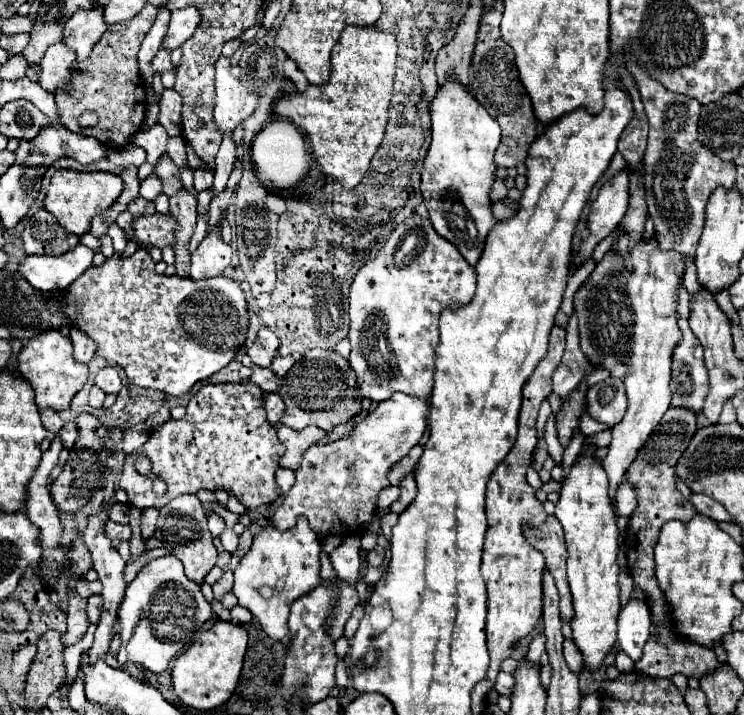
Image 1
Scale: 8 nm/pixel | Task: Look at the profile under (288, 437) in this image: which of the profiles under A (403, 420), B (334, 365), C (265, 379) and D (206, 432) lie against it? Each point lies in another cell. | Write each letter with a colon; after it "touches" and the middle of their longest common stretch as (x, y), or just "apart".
A: touches (305, 451)
B: touches (305, 427)
C: apart
D: touches (282, 444)

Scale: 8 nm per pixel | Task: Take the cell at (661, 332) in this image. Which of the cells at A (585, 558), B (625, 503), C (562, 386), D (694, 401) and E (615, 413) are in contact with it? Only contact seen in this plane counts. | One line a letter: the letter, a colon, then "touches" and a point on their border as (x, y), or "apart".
A: touches (608, 487)
B: touches (615, 496)
C: touches (579, 340)
D: touches (675, 344)
E: touches (626, 398)

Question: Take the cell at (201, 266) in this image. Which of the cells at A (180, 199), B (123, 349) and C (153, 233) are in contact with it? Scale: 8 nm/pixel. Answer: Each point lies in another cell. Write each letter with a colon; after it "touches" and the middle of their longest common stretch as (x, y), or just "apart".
A: touches (189, 266)
B: touches (203, 279)
C: apart

